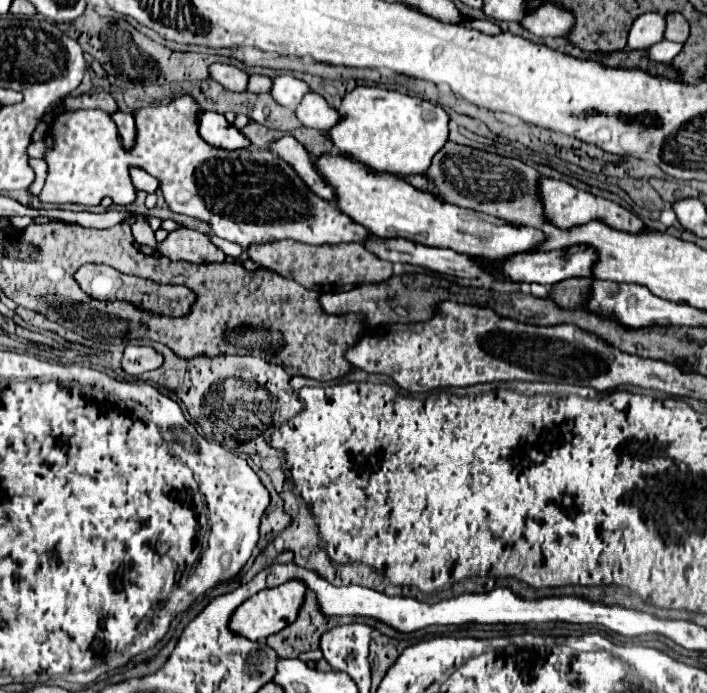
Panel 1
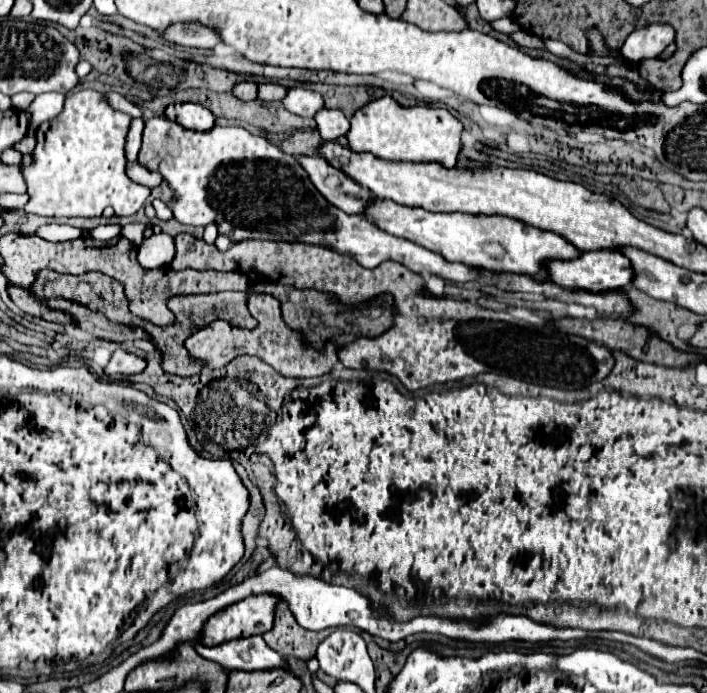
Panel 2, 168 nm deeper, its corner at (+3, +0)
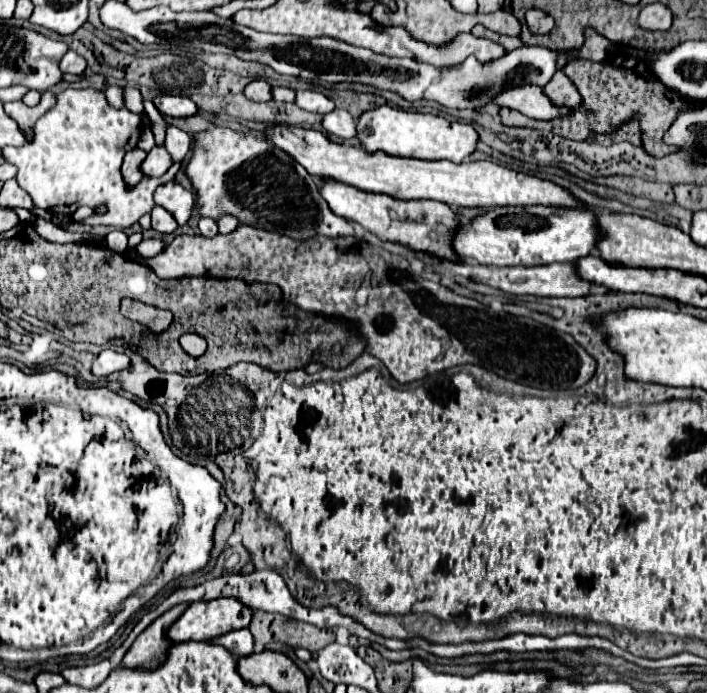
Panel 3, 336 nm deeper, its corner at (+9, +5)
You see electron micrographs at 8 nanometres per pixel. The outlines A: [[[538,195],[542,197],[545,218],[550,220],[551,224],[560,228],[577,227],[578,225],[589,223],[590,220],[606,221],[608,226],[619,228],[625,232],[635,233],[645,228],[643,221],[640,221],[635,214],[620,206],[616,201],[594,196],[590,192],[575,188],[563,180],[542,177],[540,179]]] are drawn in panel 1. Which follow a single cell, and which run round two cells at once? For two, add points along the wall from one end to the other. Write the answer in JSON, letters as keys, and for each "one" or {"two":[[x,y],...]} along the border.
{"A":"one"}

